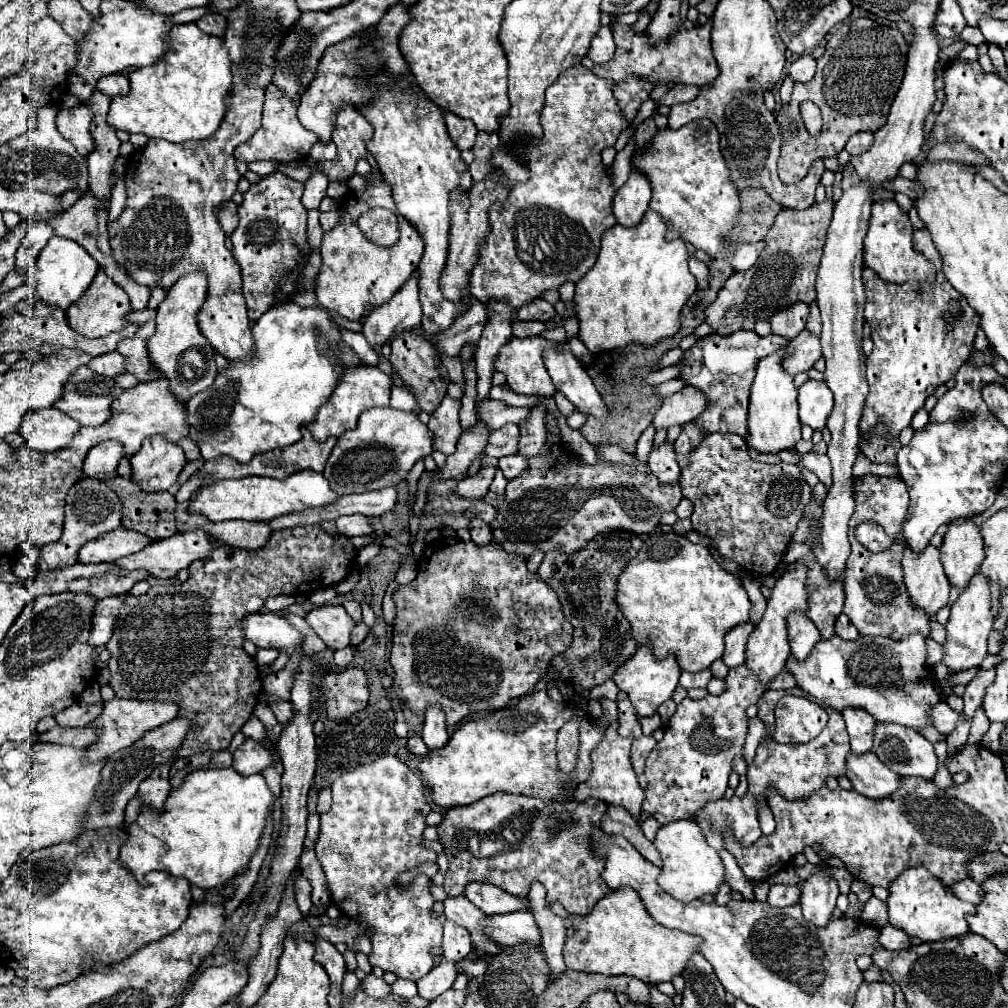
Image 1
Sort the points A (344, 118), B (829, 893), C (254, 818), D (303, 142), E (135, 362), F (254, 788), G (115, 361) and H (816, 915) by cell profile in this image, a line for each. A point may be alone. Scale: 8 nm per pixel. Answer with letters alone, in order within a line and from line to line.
A
B H
C F
D
E
G

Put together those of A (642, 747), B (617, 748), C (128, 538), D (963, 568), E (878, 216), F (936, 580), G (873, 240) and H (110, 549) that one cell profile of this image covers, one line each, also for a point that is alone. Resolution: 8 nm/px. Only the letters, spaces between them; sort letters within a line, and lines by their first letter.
A
B
C H
D
E G
F

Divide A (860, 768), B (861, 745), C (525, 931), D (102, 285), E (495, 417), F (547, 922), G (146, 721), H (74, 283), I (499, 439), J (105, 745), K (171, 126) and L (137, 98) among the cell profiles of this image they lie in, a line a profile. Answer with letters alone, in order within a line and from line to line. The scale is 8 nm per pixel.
A
B
C
D
E
F
G J
H
I
K L

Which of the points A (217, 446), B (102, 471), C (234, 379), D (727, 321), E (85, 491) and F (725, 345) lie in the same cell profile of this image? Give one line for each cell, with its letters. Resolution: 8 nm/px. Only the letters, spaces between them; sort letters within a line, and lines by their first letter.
A C
B
D
E
F

